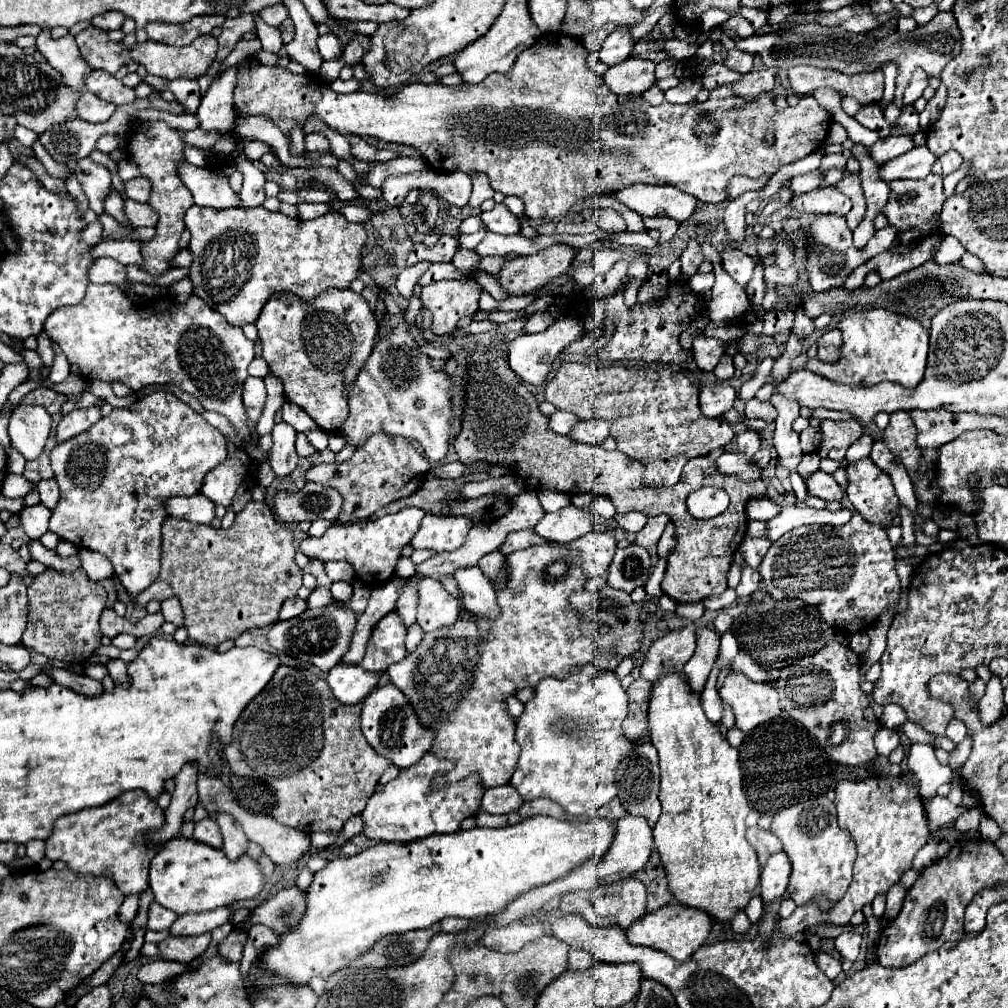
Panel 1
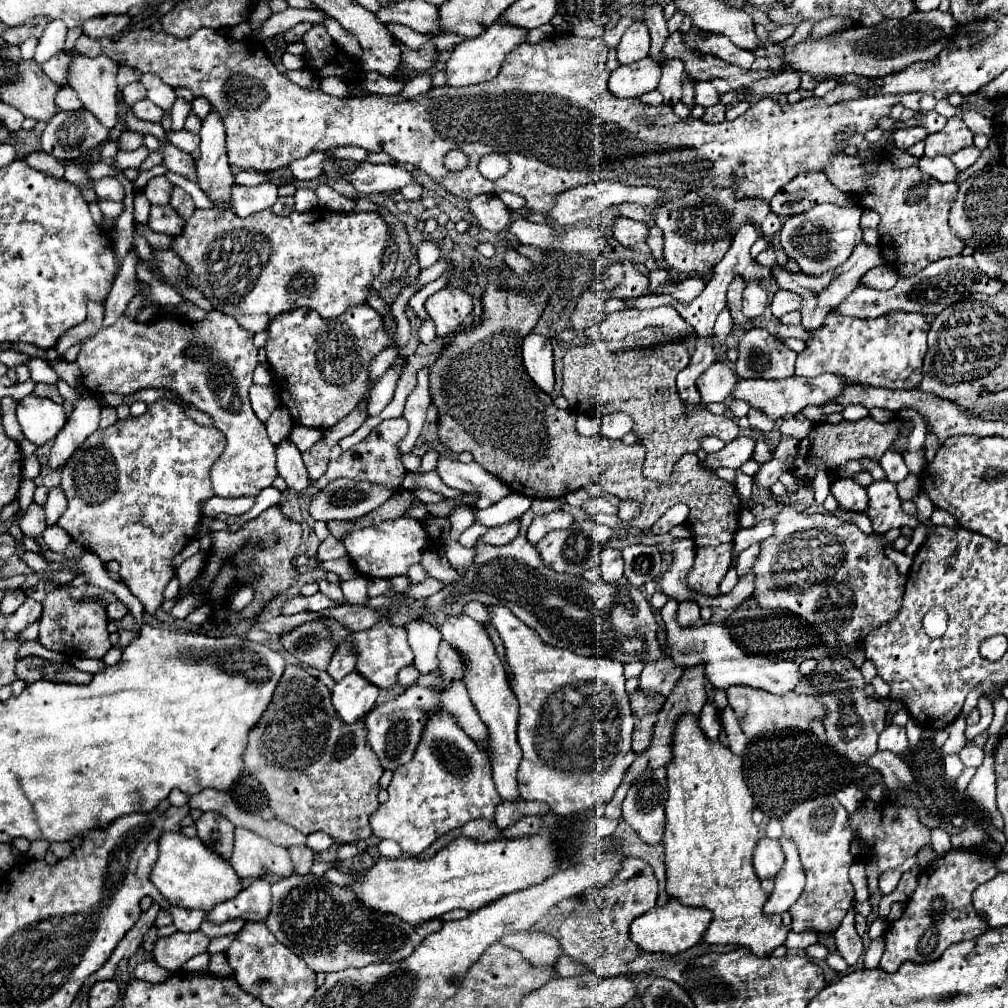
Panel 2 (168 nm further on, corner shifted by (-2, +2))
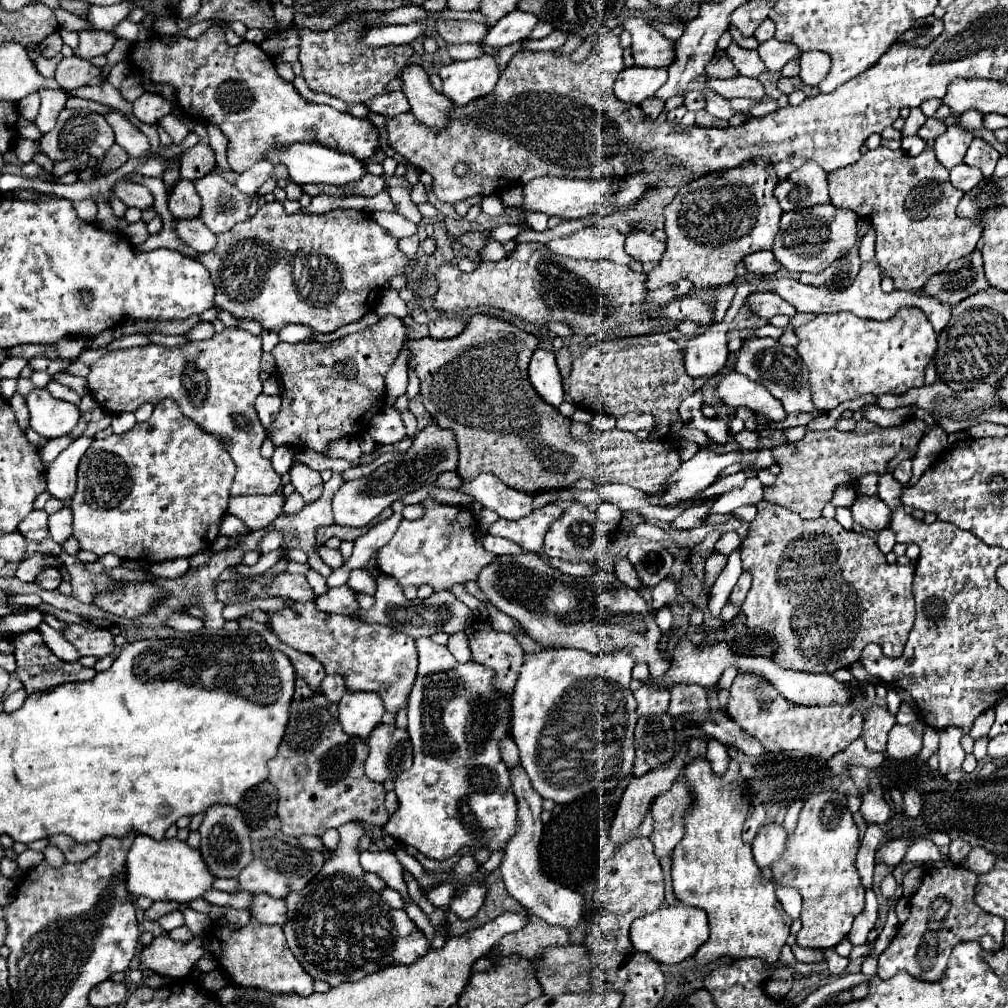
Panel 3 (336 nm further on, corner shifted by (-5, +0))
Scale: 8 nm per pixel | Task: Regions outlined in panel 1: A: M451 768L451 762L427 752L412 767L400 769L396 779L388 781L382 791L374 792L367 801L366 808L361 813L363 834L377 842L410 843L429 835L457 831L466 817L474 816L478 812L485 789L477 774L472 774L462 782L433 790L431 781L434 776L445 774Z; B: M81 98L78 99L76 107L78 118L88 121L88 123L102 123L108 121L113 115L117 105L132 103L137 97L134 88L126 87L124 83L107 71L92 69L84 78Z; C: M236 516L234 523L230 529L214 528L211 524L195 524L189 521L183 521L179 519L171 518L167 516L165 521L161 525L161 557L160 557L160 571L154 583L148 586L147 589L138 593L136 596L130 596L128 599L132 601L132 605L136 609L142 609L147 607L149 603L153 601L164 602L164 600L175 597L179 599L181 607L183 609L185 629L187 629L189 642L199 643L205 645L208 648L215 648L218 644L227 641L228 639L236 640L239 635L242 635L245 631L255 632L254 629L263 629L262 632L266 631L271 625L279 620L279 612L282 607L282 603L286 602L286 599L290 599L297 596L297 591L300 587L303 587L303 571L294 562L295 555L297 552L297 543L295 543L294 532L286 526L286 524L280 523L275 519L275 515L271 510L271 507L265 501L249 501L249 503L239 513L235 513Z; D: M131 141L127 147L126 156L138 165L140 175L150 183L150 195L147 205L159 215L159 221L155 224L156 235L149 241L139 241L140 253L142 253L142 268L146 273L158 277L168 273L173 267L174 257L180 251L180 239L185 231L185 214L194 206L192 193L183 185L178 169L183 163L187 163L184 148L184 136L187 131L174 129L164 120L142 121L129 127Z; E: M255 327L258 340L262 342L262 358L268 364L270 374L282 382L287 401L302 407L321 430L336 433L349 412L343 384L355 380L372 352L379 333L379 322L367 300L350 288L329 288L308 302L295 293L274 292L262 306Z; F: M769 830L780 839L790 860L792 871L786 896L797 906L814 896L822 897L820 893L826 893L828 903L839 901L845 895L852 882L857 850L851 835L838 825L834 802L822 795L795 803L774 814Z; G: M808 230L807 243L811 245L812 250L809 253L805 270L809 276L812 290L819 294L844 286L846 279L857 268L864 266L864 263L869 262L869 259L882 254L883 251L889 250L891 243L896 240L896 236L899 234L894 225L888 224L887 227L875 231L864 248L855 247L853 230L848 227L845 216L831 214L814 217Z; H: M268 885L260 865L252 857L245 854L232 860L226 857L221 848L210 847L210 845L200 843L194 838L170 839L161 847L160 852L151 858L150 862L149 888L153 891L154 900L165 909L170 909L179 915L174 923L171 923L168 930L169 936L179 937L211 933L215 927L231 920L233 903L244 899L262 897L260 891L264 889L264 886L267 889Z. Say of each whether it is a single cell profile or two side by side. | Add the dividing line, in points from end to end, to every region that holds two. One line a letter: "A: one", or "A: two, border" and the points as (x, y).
A: one
B: two, border (84, 89), (90, 90), (103, 100), (113, 102), (116, 105)
C: one
D: one
E: one
F: one
G: one
H: two, border (230, 906), (220, 906), (202, 912), (187, 911), (179, 916)

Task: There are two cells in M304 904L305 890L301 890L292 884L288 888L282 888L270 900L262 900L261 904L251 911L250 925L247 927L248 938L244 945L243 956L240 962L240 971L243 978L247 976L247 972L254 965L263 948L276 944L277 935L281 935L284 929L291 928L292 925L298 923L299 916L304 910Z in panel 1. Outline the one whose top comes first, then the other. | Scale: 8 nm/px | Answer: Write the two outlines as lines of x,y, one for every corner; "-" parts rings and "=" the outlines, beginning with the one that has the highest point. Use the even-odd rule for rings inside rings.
290,885
282,888
270,900
262,900
261,904
251,911
250,924
266,925
281,935
284,929
298,923
304,910
305,890
=
250,924
247,929
248,938
244,945
243,956
240,962
240,971
243,978
247,976
247,972
254,965
263,948
277,942
277,935
274,933
274,930
266,927
266,925

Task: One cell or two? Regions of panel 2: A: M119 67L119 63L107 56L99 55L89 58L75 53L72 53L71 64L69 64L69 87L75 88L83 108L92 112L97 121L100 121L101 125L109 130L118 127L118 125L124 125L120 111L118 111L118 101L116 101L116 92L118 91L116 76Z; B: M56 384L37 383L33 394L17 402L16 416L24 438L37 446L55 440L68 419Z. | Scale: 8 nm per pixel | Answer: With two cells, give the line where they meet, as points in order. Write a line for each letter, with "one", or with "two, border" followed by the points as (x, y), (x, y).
A: one
B: two, border (33, 394), (48, 396), (61, 404)

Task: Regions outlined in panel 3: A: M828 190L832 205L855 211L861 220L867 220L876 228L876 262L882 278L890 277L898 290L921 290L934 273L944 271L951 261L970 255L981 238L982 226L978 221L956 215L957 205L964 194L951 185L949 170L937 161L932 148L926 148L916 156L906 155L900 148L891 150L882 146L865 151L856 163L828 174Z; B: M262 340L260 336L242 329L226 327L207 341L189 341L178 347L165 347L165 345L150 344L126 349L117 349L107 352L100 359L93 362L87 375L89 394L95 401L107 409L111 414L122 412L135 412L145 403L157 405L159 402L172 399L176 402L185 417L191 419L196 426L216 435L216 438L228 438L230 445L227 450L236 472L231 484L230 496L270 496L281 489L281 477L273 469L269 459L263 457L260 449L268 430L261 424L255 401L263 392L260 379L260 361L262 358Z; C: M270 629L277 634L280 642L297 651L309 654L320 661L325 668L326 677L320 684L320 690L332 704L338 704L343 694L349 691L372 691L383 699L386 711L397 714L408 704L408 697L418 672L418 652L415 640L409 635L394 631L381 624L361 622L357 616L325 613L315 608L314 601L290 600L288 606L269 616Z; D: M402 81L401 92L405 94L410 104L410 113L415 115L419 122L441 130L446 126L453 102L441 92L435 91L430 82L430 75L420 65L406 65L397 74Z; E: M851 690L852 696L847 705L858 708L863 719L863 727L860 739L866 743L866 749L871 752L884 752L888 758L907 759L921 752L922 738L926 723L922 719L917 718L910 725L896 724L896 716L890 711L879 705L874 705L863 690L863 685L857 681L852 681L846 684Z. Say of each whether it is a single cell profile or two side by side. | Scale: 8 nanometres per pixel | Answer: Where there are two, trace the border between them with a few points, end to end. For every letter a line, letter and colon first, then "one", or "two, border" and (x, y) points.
A: one
B: one
C: two, border (326, 674), (339, 673), (343, 677), (347, 690)
D: one
E: two, border (896, 724), (887, 733), (884, 751)

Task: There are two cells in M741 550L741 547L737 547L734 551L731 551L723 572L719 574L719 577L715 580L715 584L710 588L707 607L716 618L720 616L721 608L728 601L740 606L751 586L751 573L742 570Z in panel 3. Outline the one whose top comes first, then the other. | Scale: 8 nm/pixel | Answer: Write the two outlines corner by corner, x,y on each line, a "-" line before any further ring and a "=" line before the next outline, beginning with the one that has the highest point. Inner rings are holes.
737,547
734,551
731,551
723,572
719,574
715,584
710,588
707,607
716,618
720,616
721,608
724,607
725,603
728,603
733,588
735,588
741,575
743,567
741,550
741,547
=
742,570
739,580
737,580
737,584
735,585
735,588
733,588
733,592
731,593
728,601
731,601
731,603
740,606
743,603
747,592
749,591
751,582
751,573
749,571

